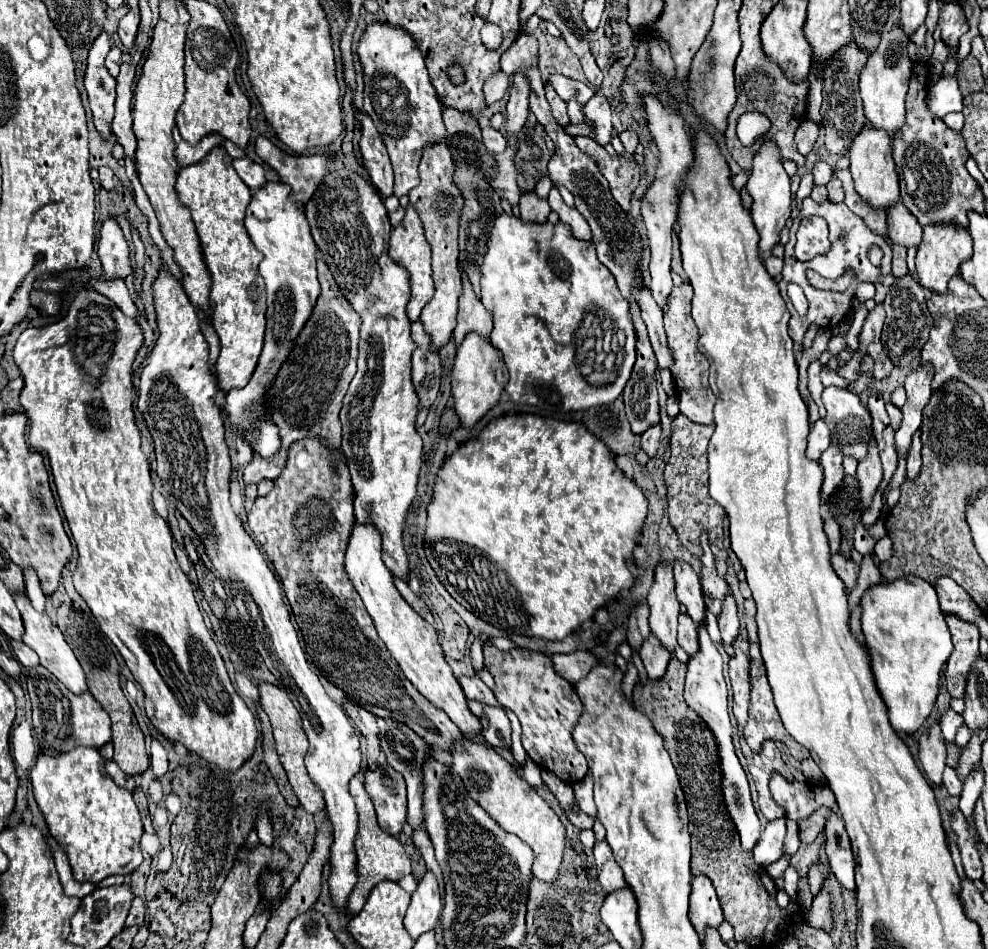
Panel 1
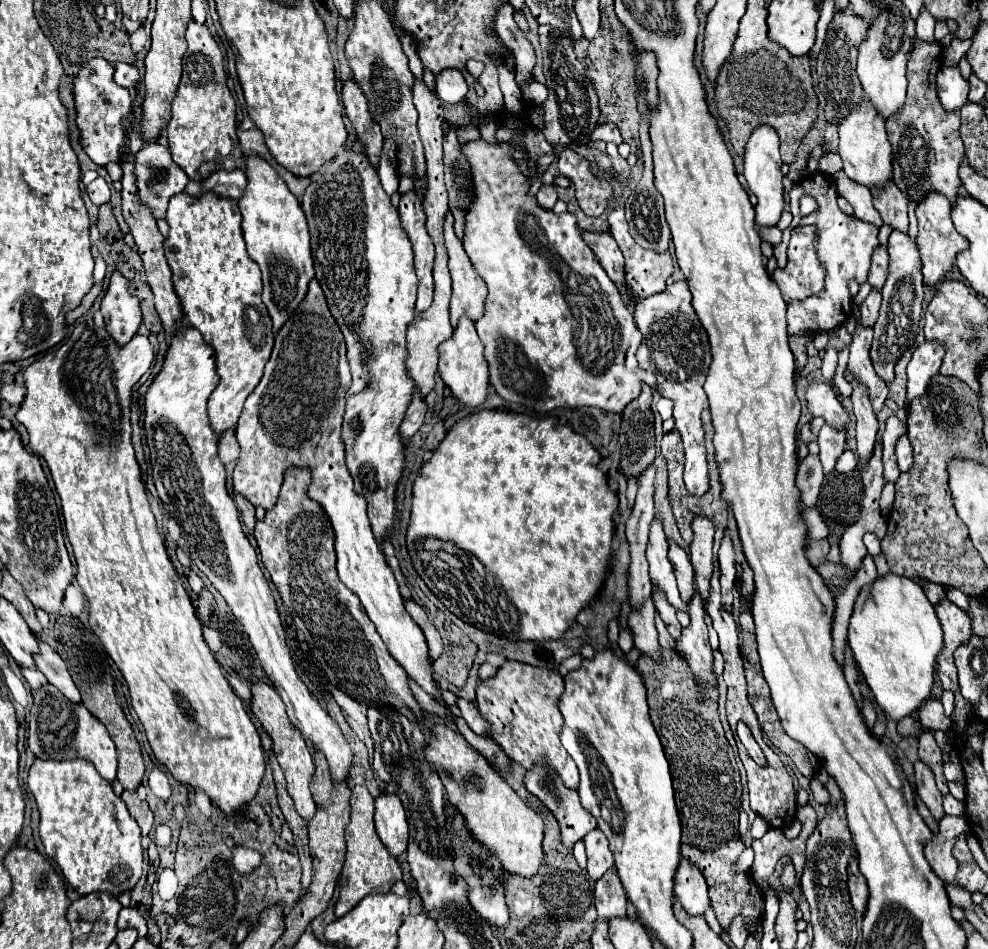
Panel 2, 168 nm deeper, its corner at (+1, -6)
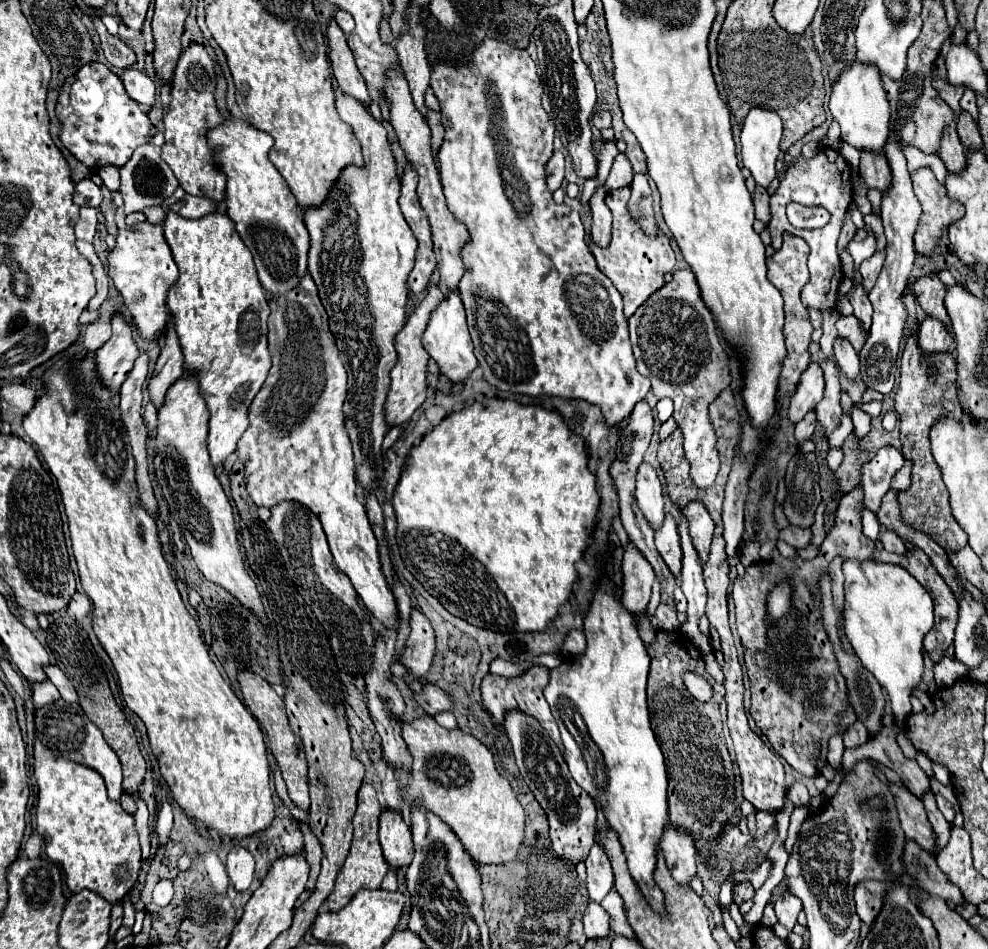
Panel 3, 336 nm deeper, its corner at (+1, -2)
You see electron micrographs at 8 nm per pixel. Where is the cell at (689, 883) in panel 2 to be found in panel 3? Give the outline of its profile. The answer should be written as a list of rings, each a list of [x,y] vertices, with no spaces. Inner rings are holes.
[[[668,826],[660,840],[660,850],[666,858],[672,878],[680,884],[688,884],[696,874],[696,848],[688,832]]]

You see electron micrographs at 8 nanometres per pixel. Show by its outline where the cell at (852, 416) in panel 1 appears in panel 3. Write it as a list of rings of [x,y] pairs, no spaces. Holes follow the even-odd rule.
[[[810,362],[810,366],[802,372],[796,394],[790,398],[790,406],[788,406],[788,418],[790,422],[800,422],[810,410],[816,408],[816,404],[822,400],[824,396],[824,376],[822,376],[822,368],[814,362]]]

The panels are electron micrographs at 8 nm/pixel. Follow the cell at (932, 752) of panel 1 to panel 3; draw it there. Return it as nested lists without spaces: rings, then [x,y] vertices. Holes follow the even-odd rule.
[[[928,792],[924,794],[924,806],[926,806],[926,812],[928,812],[928,820],[932,824],[932,830],[936,834],[936,848],[934,848],[934,854],[938,854],[950,840],[950,830],[952,826],[944,820],[944,816],[938,812],[938,806],[936,806],[936,800],[934,800],[934,794]]]

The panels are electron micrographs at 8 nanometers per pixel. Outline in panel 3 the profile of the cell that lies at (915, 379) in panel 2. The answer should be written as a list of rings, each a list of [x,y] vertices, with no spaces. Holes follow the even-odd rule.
[[[926,316],[918,330],[918,344],[924,352],[950,352],[954,348],[954,338],[940,320]]]

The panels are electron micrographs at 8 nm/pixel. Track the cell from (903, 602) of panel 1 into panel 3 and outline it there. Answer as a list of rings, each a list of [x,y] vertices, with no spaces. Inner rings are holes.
[[[844,560],[844,632],[862,664],[886,688],[896,724],[904,728],[906,716],[912,712],[912,688],[922,678],[922,640],[934,624],[934,602],[926,588],[896,564],[874,560]]]

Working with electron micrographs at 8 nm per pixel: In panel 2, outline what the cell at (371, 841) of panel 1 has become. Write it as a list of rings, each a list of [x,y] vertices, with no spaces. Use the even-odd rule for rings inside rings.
[[[354,786],[350,796],[350,822],[346,826],[346,862],[340,874],[340,900],[336,902],[336,916],[342,918],[350,912],[364,896],[374,892],[390,892],[394,882],[402,880],[400,864],[392,854],[388,854],[386,846],[376,834],[374,828],[374,798],[370,796],[366,786]]]

